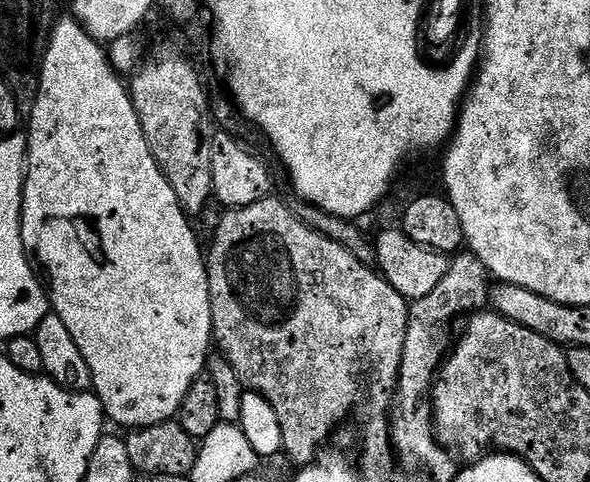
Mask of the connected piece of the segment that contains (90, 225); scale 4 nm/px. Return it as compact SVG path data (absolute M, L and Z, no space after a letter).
M60 17L51 28L47 50L39 67L37 100L29 111L31 127L25 130L27 168L23 180L23 246L27 249L27 257L37 267L50 309L64 322L65 328L69 328L69 336L73 336L77 348L81 348L81 356L85 356L85 364L89 364L91 390L101 400L104 415L126 428L152 426L172 421L178 415L185 392L189 392L189 388L204 373L213 350L207 259L204 247L199 247L199 238L191 227L192 219L181 208L177 192L169 188L169 180L165 180L161 168L157 168L157 160L153 160L153 152L149 152L149 144L145 144L145 132L141 132L141 120L137 120L128 87L111 65L108 51L93 36L89 36L87 29L80 26L74 17L66 17Z

